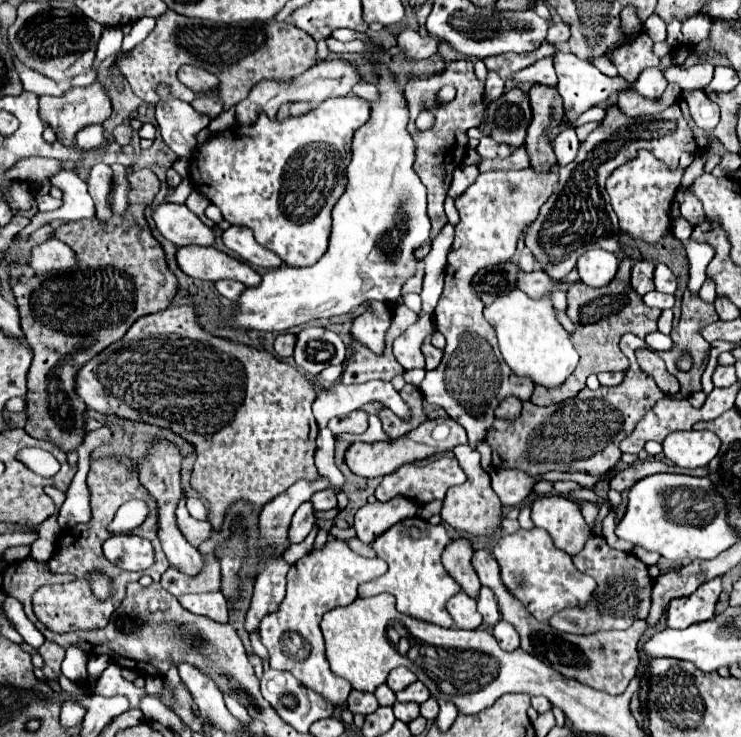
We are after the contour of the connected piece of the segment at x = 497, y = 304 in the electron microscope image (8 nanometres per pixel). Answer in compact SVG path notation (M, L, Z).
M516 289L486 307L484 317L494 327L498 349L514 375L528 377L534 385L554 389L560 387L576 369L578 353L572 347L566 329L556 321L554 307L548 297L534 301L524 295L524 291Z

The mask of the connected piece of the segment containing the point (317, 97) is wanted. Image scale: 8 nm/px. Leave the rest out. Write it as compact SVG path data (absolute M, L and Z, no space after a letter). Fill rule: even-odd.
M332 59L332 61L324 61L312 69L308 69L304 75L296 77L296 79L286 79L286 81L264 81L264 83L258 83L250 95L240 101L236 107L234 107L234 115L236 115L236 121L238 125L252 125L258 121L258 115L260 113L266 113L268 119L274 119L278 109L284 105L284 103L298 103L298 101L312 101L312 103L322 103L330 97L346 97L352 93L352 87L362 81L360 79L360 73L358 73L358 67L352 65L350 61L342 61L342 59Z

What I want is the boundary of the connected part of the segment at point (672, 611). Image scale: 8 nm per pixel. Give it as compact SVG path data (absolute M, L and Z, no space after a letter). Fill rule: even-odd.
M716 577L712 581L702 583L702 587L698 587L692 595L672 599L666 609L664 623L672 629L684 629L690 627L692 623L712 619L720 593L722 587L720 587L720 579Z

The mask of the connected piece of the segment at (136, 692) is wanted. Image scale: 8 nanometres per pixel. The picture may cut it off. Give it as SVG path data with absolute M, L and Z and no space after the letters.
M114 663L108 665L108 669L98 679L96 687L98 687L96 693L100 695L124 695L132 707L138 707L142 697L146 697L144 689L138 689L130 681L126 681L122 677L122 667L116 667Z

